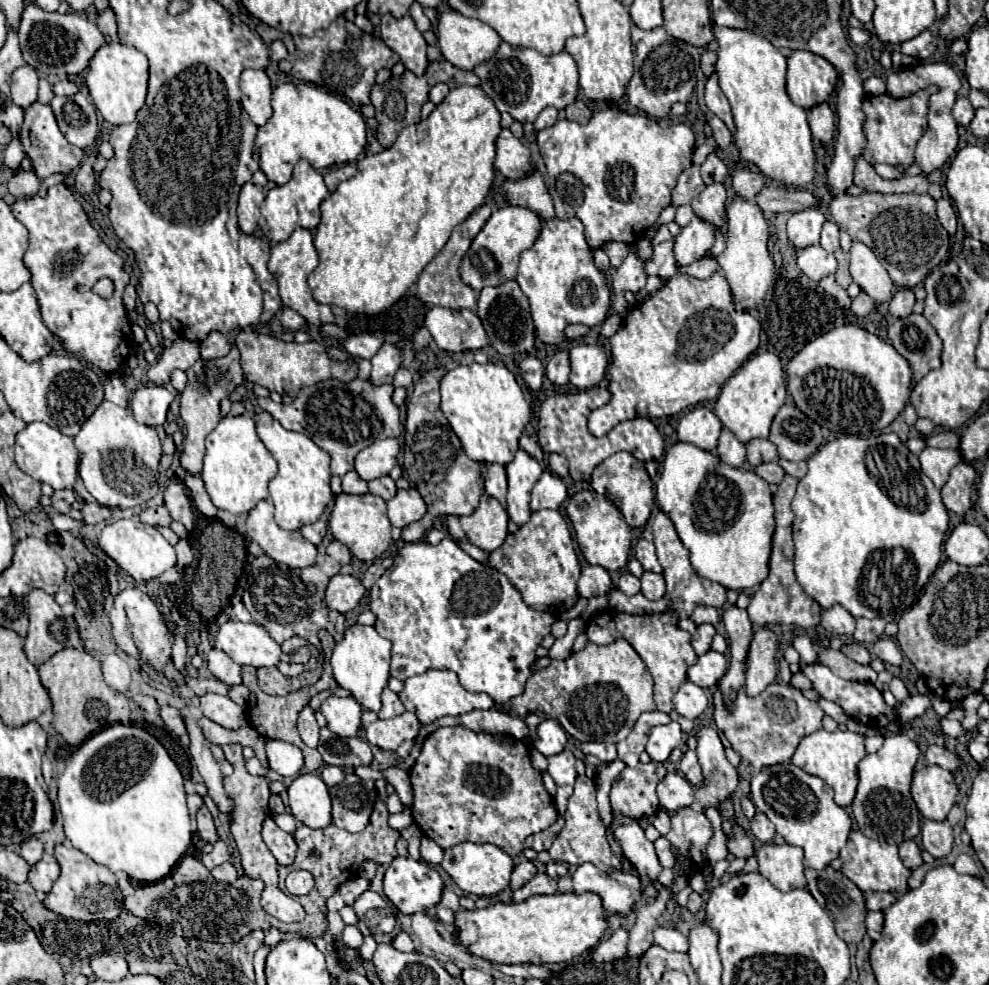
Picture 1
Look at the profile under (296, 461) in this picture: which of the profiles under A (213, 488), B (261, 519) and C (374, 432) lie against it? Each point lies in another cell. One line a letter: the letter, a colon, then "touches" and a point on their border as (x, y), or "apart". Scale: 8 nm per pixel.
A: touches (269, 453)
B: touches (275, 520)
C: touches (305, 435)

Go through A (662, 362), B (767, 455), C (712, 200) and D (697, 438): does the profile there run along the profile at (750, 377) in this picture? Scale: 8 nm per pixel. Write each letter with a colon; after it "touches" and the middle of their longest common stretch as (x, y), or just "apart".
A: touches (735, 371)
B: touches (757, 437)
C: apart
D: touches (718, 418)

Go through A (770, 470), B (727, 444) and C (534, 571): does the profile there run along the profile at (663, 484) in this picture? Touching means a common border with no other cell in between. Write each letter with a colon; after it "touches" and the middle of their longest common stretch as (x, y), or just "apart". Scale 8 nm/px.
A: touches (760, 477)
B: touches (725, 461)
C: apart

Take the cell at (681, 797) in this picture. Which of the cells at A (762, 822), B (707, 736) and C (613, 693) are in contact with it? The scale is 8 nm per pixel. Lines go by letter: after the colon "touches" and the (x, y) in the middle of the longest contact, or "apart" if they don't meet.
A: apart
B: touches (694, 798)
C: apart

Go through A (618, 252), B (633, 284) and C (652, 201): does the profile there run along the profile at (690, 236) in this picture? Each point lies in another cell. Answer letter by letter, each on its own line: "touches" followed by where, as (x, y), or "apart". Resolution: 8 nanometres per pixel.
A: apart
B: apart
C: apart

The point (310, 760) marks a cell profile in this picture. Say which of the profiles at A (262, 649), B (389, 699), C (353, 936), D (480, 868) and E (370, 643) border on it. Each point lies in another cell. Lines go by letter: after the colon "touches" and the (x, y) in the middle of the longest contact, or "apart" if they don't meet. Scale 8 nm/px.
A: touches (249, 665)
B: apart
C: apart
D: apart
E: touches (331, 666)

